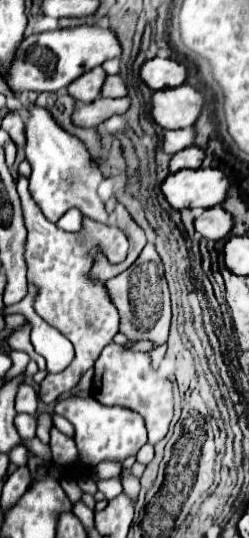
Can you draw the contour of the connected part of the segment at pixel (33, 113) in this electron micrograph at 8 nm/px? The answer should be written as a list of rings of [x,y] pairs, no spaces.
[[[25,102],[23,110],[27,112],[25,154],[33,168],[29,176],[29,190],[43,214],[47,214],[51,222],[57,222],[57,218],[63,216],[63,212],[67,212],[71,206],[77,206],[91,220],[113,224],[105,208],[105,202],[97,194],[97,188],[103,182],[103,174],[97,168],[91,168],[89,152],[83,146],[83,142],[79,142],[79,138],[75,138],[73,134],[67,134],[67,130],[59,126],[59,122],[47,108]]]

